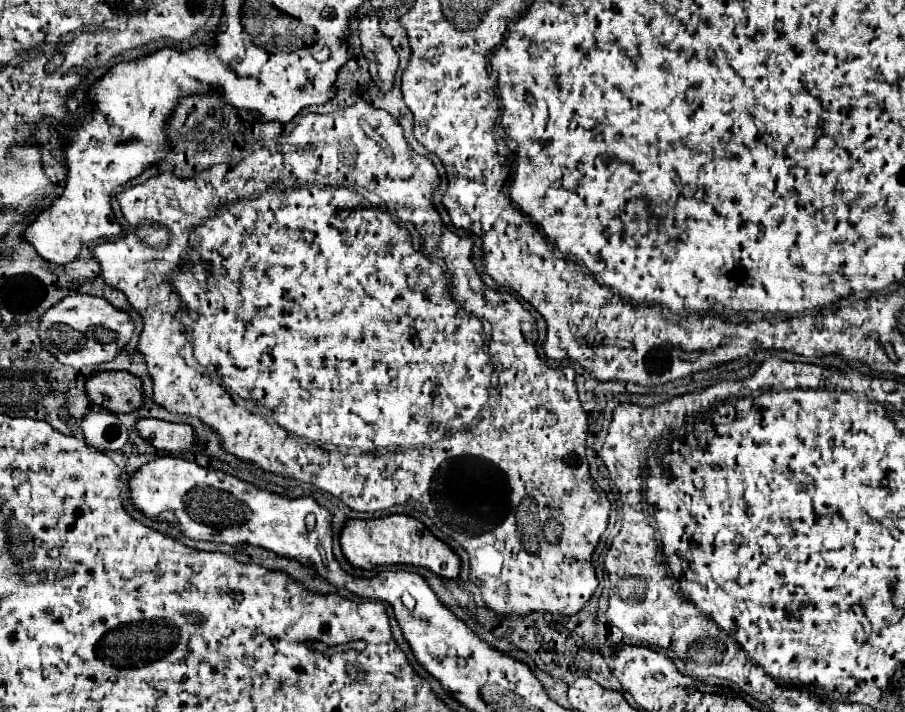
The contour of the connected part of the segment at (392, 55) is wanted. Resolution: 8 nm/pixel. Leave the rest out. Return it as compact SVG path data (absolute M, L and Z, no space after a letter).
M375 13L367 15L361 25L361 47L369 59L369 73L375 85L387 93L393 87L395 73L399 67L399 55L395 53L389 39L379 29L379 19Z

